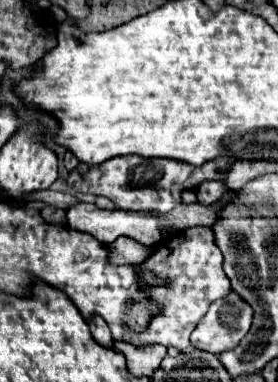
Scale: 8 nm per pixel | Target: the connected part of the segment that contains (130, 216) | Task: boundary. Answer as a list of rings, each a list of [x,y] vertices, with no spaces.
[[[76,203],[76,205],[70,205],[68,207],[66,219],[68,219],[68,225],[70,227],[90,233],[94,239],[102,241],[104,245],[112,243],[114,237],[120,237],[120,235],[132,237],[132,239],[136,239],[138,243],[142,243],[146,247],[154,247],[154,245],[158,245],[162,241],[162,233],[160,233],[160,229],[156,229],[156,219],[150,217],[150,215],[146,215],[146,213],[142,215],[142,211],[98,209],[94,203]]]

